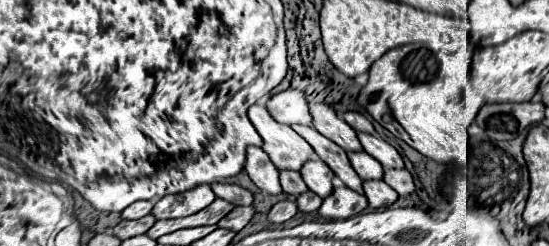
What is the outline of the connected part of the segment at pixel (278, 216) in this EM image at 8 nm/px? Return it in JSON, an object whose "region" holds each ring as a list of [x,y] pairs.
{"region":[[[284,199],[284,201],[276,203],[276,205],[270,209],[268,219],[270,219],[272,223],[276,223],[276,225],[282,225],[282,223],[284,223],[284,221],[288,221],[290,217],[294,217],[294,215],[296,215],[296,211],[298,211],[296,203],[294,203],[294,201]]]}

